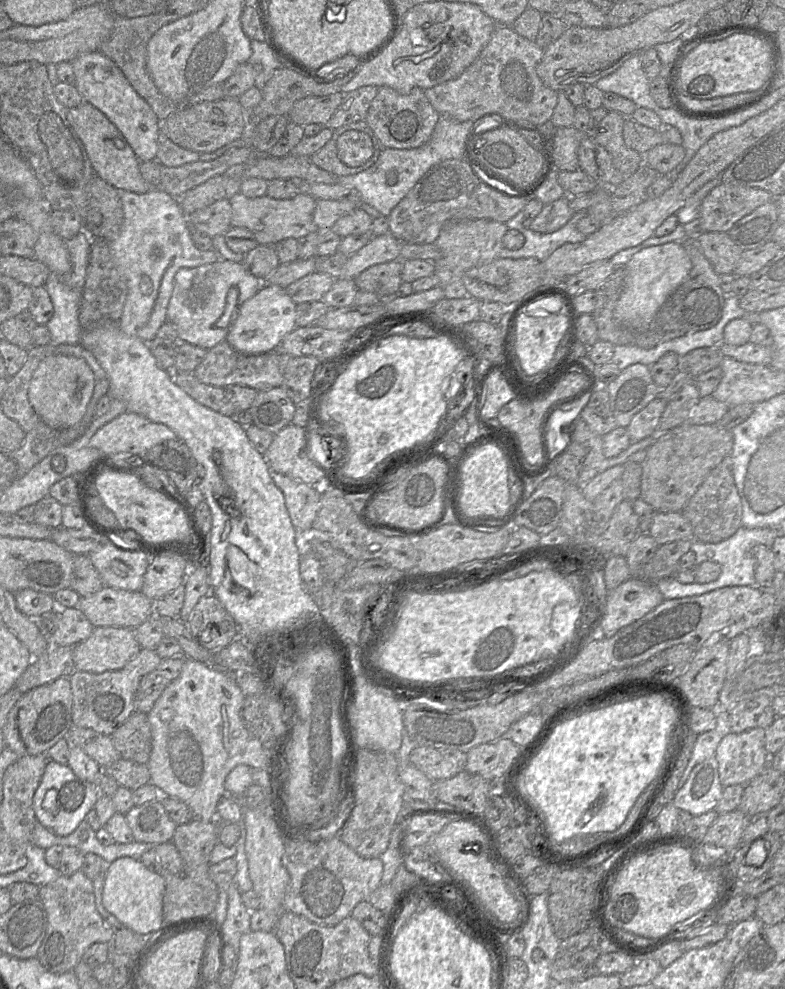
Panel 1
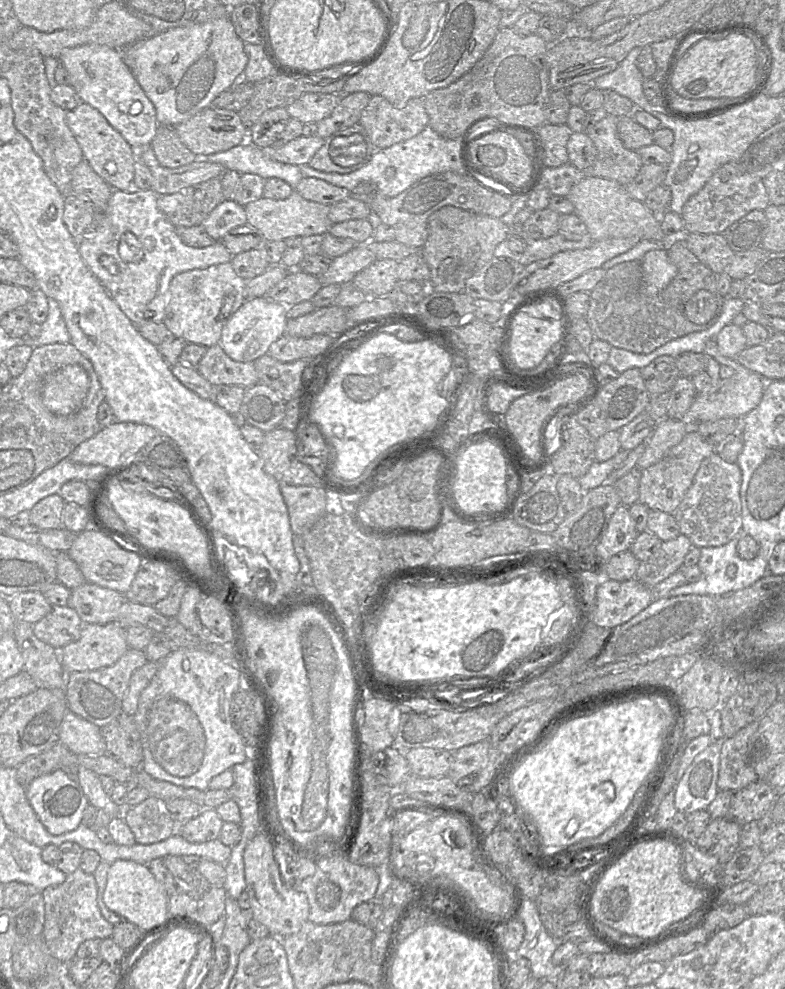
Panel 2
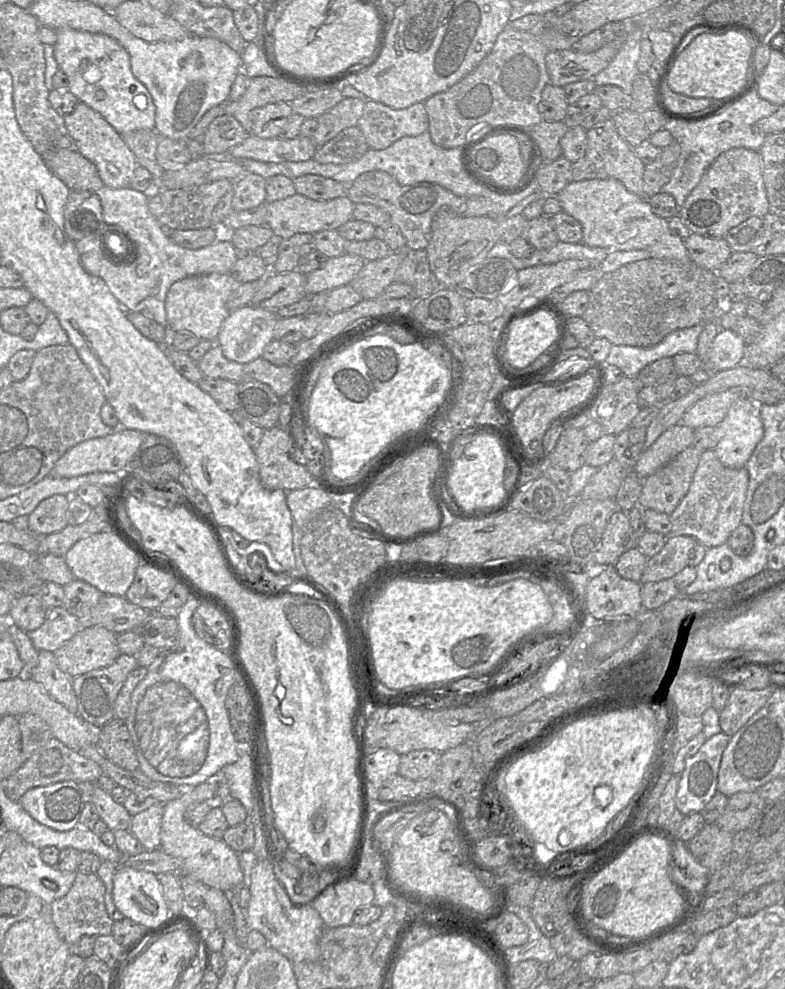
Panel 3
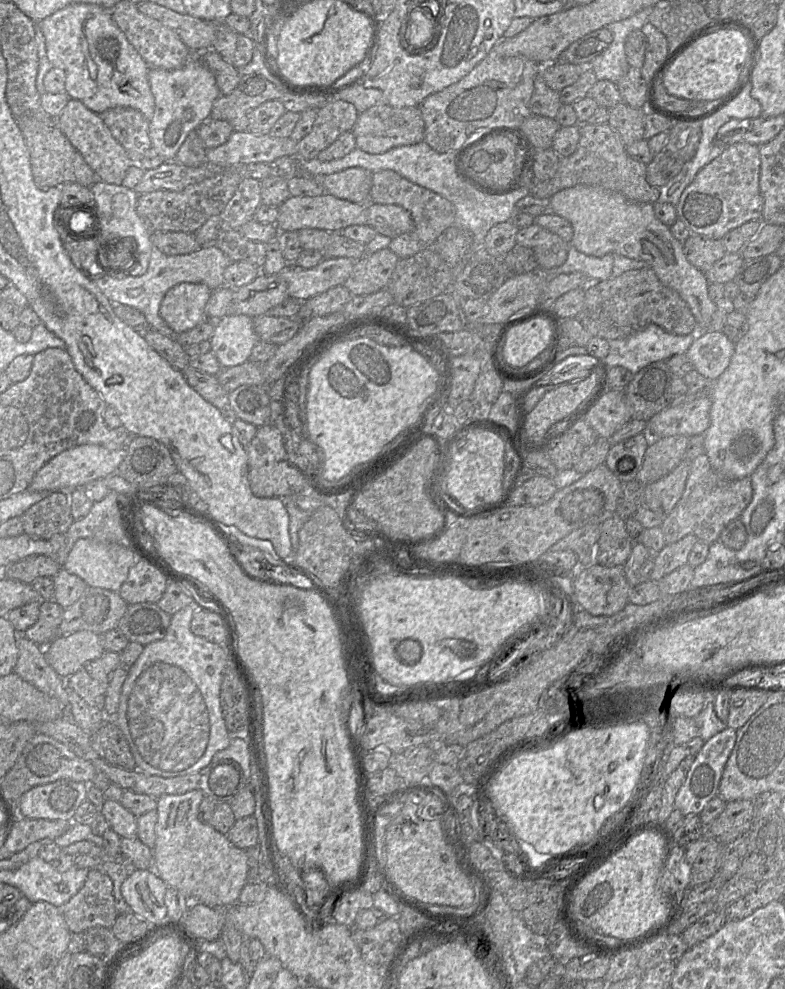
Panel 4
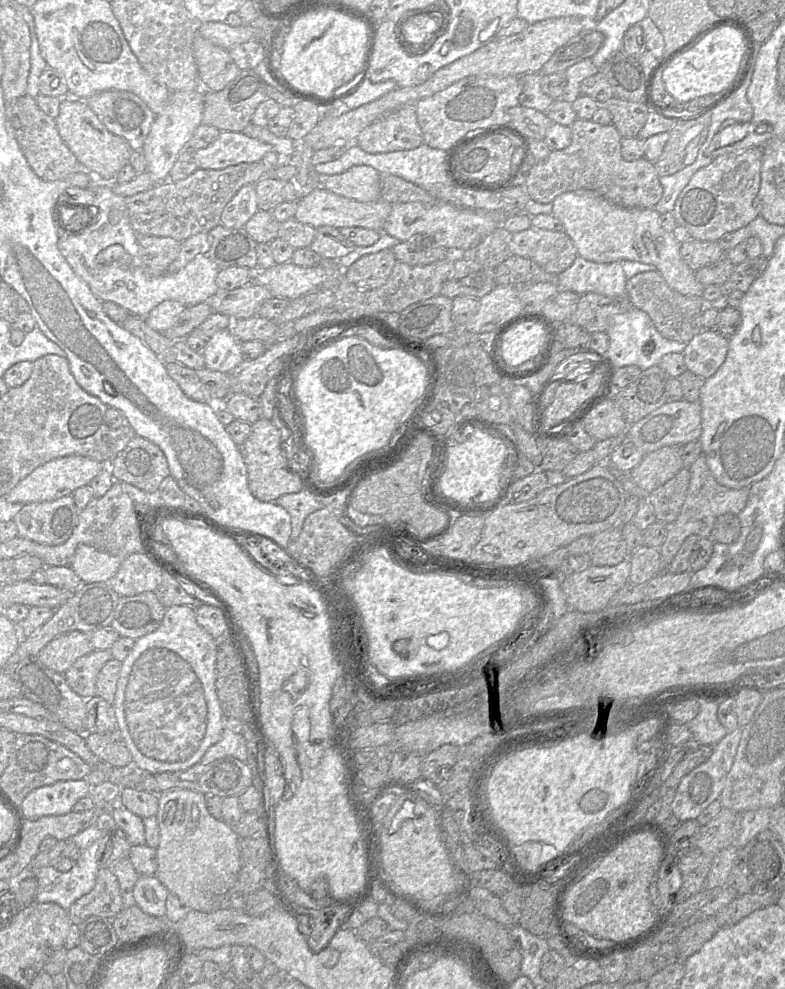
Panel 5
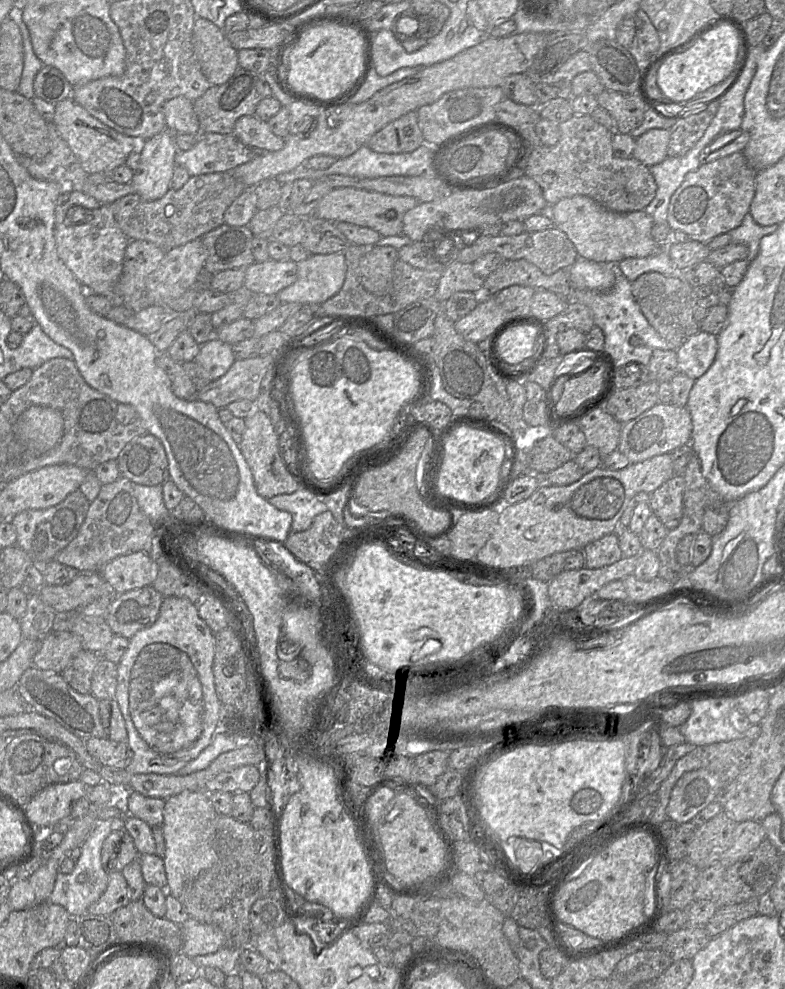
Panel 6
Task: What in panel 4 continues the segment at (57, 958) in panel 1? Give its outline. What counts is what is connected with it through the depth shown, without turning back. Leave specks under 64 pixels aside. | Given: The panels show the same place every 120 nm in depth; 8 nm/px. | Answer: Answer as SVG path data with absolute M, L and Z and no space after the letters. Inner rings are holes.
M100 868L91 869L82 888L61 912L71 933L84 933L97 926L112 928L118 913L110 877Z

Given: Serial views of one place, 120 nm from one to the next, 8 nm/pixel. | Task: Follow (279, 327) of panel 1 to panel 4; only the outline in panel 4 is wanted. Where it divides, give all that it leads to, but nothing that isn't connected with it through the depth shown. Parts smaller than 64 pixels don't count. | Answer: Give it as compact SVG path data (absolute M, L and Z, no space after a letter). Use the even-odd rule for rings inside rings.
M228 314L215 321L214 331L209 340L211 352L223 369L249 361L259 337L254 331L252 317Z

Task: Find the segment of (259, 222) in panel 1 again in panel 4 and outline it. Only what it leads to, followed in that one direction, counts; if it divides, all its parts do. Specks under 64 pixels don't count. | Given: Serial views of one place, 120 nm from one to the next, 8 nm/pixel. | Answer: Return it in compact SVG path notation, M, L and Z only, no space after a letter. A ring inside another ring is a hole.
M324 193L319 196L289 196L278 206L276 226L280 232L299 231L304 228L315 228L332 232L352 225L367 224L367 205L350 202Z

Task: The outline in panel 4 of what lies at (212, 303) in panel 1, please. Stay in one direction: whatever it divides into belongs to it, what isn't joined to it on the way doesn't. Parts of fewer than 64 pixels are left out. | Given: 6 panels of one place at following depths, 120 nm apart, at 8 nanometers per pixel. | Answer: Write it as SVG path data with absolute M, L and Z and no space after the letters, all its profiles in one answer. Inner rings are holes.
M180 283L165 294L159 309L173 335L180 335L208 320L205 306L212 290L200 283Z

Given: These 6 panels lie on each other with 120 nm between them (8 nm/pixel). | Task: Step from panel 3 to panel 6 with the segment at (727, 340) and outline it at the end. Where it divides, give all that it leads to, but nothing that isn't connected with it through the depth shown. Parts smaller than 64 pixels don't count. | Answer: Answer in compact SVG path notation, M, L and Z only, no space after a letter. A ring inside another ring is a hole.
M700 330L676 349L678 373L697 380L712 366L717 351L717 336Z

